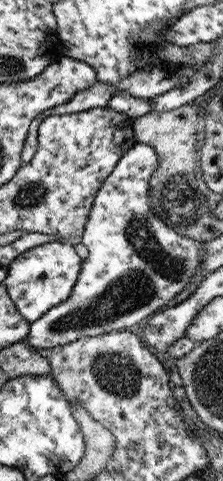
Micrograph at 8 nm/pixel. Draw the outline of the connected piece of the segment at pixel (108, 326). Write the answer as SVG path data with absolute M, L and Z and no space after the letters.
M137 142L119 159L111 174L104 180L81 235L80 243L87 247L88 254L83 259L77 284L73 286L65 302L47 310L35 323L30 323L29 333L23 342L27 347L55 349L81 338L129 330L180 294L199 271L199 242L171 230L164 220L153 215L149 181L158 167L158 160L153 145Z

